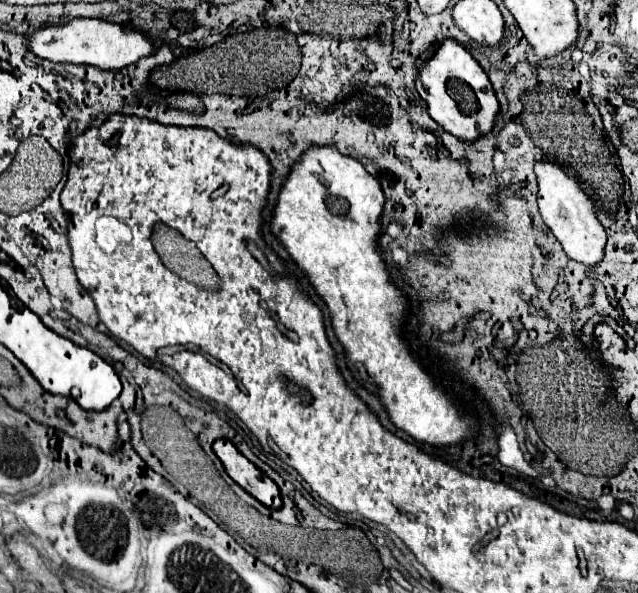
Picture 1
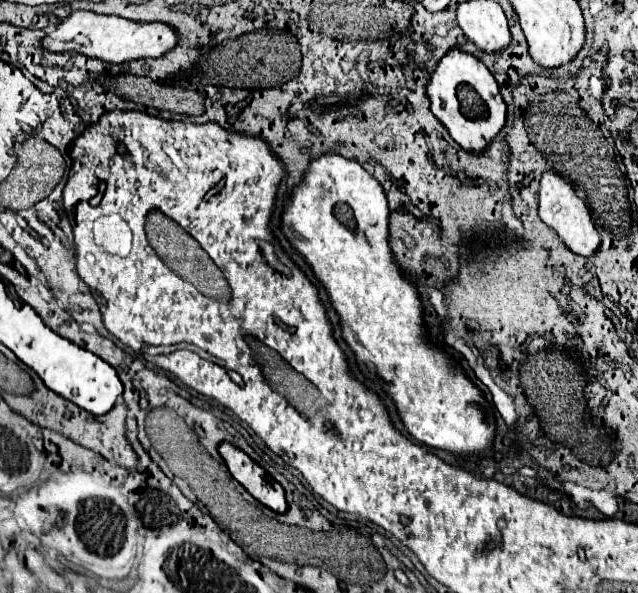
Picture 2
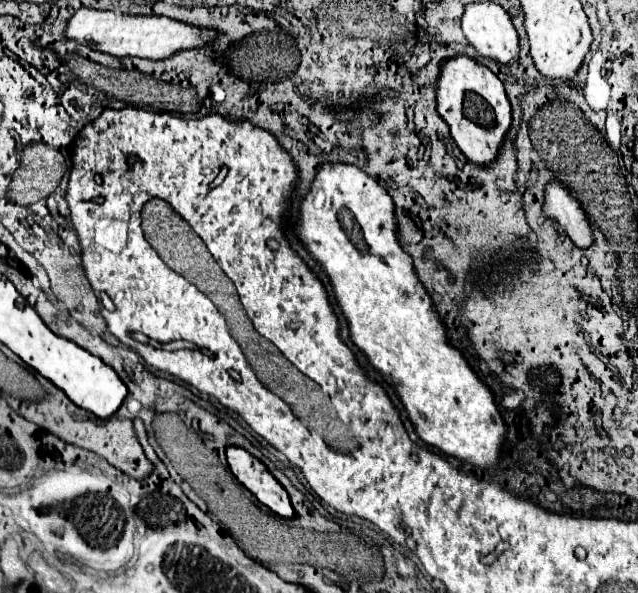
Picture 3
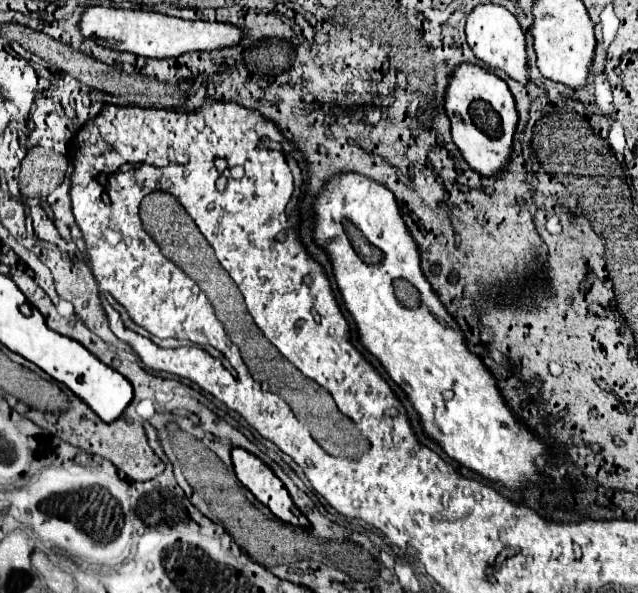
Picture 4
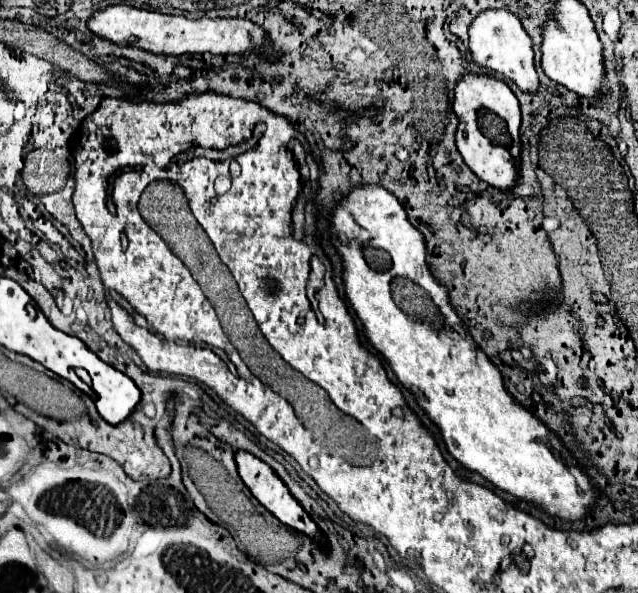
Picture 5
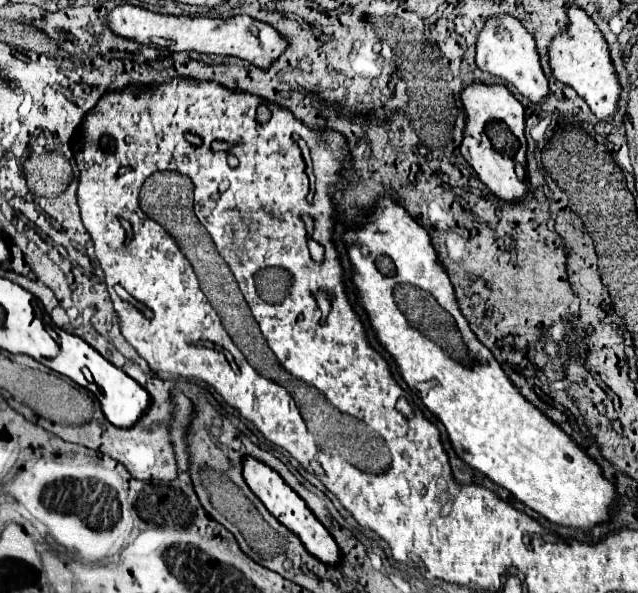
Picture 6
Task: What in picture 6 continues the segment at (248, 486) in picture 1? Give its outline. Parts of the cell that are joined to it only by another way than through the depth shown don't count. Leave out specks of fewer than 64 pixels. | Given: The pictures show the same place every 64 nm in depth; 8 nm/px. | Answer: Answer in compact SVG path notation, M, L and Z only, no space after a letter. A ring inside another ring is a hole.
M246 456L244 458L244 468L242 468L242 476L246 480L246 484L250 486L250 490L262 500L262 504L268 508L268 512L282 522L286 528L290 528L294 534L298 534L298 538L304 542L304 546L308 548L310 554L314 554L316 558L320 558L326 564L338 564L340 562L340 550L334 542L334 538L330 536L330 532L316 520L316 516L310 512L310 508L296 496L296 492L292 492L284 480L280 478L280 474L276 474L272 468L268 468L264 462Z

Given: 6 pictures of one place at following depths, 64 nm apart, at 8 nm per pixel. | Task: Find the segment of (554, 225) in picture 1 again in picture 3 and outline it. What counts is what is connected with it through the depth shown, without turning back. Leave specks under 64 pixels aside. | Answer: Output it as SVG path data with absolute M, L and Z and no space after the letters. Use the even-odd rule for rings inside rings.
M550 180L544 190L544 218L552 220L562 228L562 232L572 240L576 248L590 248L594 242L592 226L582 210L580 202L570 194L570 190L556 180Z

